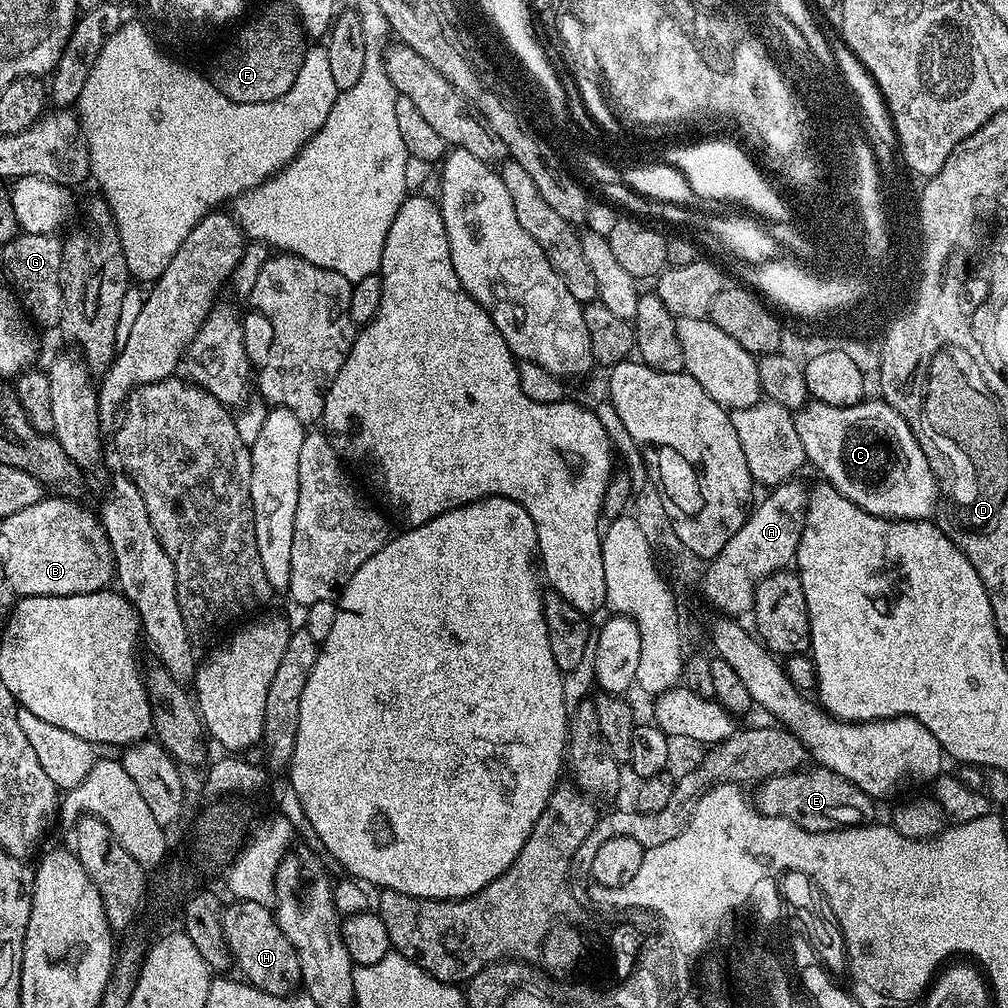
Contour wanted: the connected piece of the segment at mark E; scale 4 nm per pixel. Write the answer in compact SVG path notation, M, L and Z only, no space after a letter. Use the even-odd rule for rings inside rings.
M816 766L813 769L813 772L779 772L763 781L759 785L760 793L754 796L754 804L759 808L760 815L783 816L789 824L797 824L811 832L855 829L877 819L877 801L869 793L858 790L854 782L842 778L842 774L834 774L831 768Z

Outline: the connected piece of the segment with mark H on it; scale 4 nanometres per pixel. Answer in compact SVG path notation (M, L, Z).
M242 900L229 903L224 910L224 933L235 967L240 967L239 975L252 987L275 996L293 995L301 987L298 954L276 925L271 907Z

